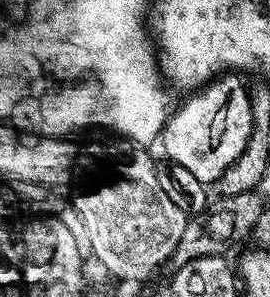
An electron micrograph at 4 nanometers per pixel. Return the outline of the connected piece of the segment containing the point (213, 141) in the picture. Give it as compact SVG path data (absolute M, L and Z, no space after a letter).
M223 73L206 87L196 90L179 112L168 118L162 132L161 144L170 162L185 165L197 181L204 185L218 184L221 173L241 157L253 130L249 87L235 73Z

